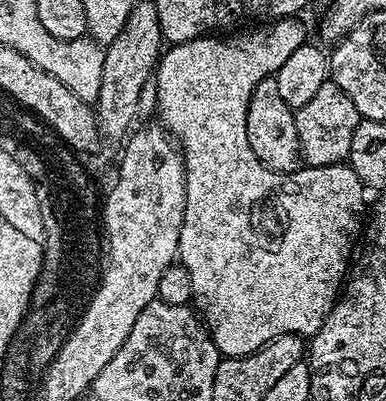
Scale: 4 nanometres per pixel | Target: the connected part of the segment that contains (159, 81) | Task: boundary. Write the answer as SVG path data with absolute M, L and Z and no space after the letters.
M288 18L286 20L272 20L262 26L255 26L252 32L239 32L236 36L227 36L222 40L222 35L208 34L198 36L196 40L190 40L184 44L172 44L160 55L155 70L156 102L158 119L162 127L177 141L178 147L183 153L183 165L187 171L187 193L185 194L185 218L181 222L181 238L179 239L178 263L189 270L189 278L193 278L193 304L207 331L211 333L213 342L217 346L220 357L248 356L265 346L273 338L281 334L293 334L310 338L325 322L327 315L333 310L335 301L341 295L341 289L345 284L345 277L349 272L349 261L352 259L351 247L355 244L355 235L360 235L365 224L365 208L363 212L363 195L365 189L352 170L350 163L344 162L334 165L331 174L311 174L315 176L303 176L304 174L288 174L274 172L272 168L266 168L253 154L253 146L249 146L249 134L247 133L247 115L249 114L249 98L253 90L257 90L257 82L261 82L266 76L274 76L275 71L282 66L297 46L308 43L307 28L302 24L302 19Z

